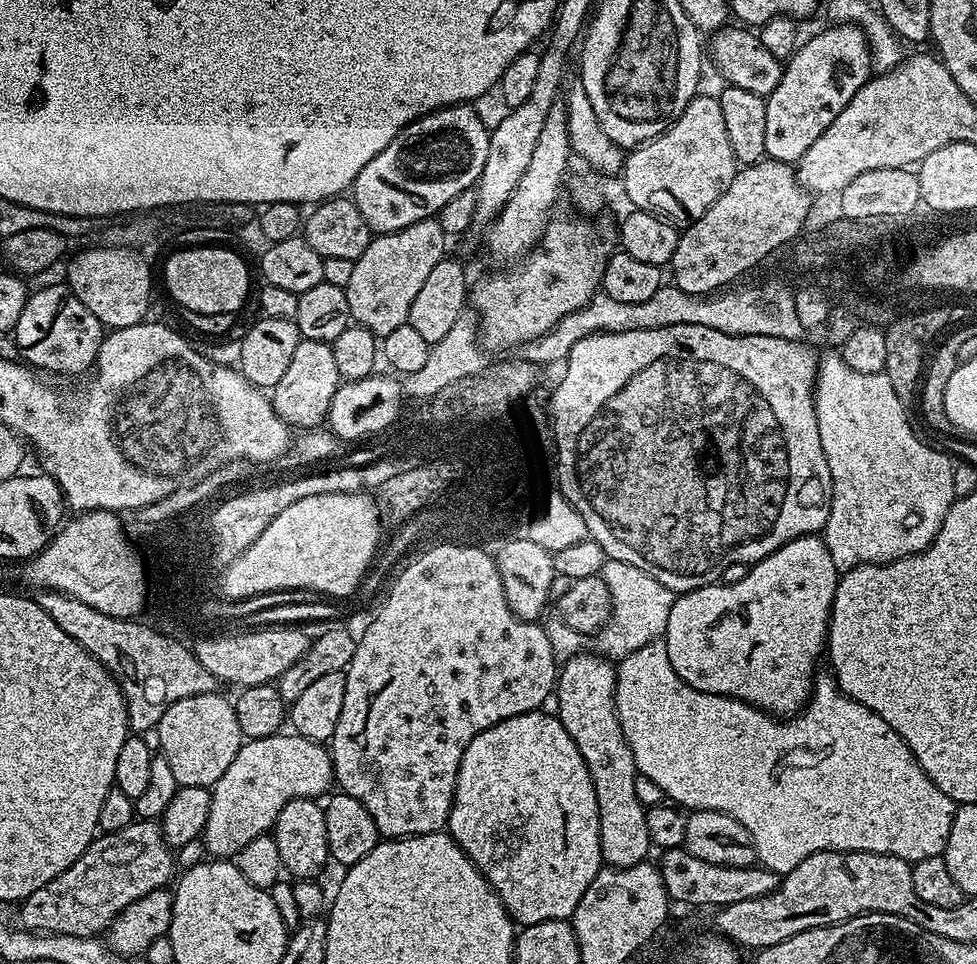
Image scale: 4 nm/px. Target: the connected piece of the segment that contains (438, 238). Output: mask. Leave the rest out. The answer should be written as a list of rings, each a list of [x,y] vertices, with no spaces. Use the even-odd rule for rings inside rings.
[[[436,218],[414,222],[414,226],[406,226],[397,232],[373,235],[370,246],[352,261],[354,270],[350,282],[343,288],[353,321],[377,338],[406,324],[418,290],[422,290],[430,270],[445,259],[444,242],[446,235]]]

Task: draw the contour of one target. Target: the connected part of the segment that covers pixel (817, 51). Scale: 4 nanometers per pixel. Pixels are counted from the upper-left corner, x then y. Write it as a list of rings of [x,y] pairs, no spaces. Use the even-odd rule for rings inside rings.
[[[851,22],[828,27],[832,28],[822,29],[805,44],[803,41],[788,57],[778,86],[766,98],[767,159],[795,165],[873,75],[872,52],[862,29]]]

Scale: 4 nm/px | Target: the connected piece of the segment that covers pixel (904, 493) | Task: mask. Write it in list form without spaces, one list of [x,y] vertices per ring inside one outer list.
[[[821,355],[816,373],[816,417],[826,466],[830,466],[832,501],[830,518],[822,539],[838,570],[857,568],[859,564],[889,564],[926,550],[938,534],[950,510],[954,494],[953,461],[936,448],[923,444],[908,421],[909,409],[894,394],[890,378],[883,371],[858,374],[846,366],[843,355]]]

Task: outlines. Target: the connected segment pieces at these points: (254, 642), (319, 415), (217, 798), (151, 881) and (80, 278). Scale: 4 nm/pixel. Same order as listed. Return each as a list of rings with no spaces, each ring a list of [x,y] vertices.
[[[260,628],[257,632],[244,632],[241,636],[208,636],[205,640],[194,644],[194,654],[198,662],[202,662],[202,666],[206,666],[210,674],[214,674],[217,682],[223,685],[224,683],[240,684],[239,687],[245,689],[279,681],[280,676],[286,674],[286,670],[290,670],[290,666],[294,666],[294,662],[298,662],[302,654],[306,654],[309,643],[310,636],[300,628]]]
[[[301,339],[298,350],[294,350],[294,358],[290,358],[290,366],[286,366],[286,374],[282,374],[278,386],[271,389],[270,399],[276,413],[293,429],[312,430],[325,421],[330,402],[341,383],[331,344]]]
[[[284,735],[245,739],[238,754],[234,754],[234,762],[226,766],[226,774],[212,785],[210,818],[206,818],[202,837],[209,857],[232,858],[235,852],[243,853],[248,843],[265,835],[275,825],[286,802],[316,800],[329,791],[328,787],[333,787],[331,751],[315,740]]]
[[[137,819],[122,830],[97,835],[78,862],[42,890],[34,890],[19,905],[19,923],[29,932],[99,937],[128,906],[165,887],[173,879],[172,866],[174,852],[165,844],[159,823]]]
[[[88,248],[80,252],[72,261],[69,259],[68,289],[76,295],[78,302],[98,318],[105,329],[115,330],[134,326],[145,319],[148,303],[152,300],[152,272],[148,264],[139,255],[139,251],[130,248]]]

